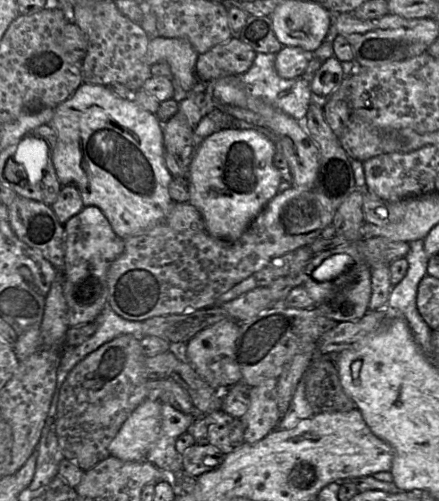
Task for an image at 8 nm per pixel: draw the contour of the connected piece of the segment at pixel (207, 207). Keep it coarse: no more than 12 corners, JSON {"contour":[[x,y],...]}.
{"contour":[[208,136],[188,169],[208,233],[236,241],[278,194],[276,145]]}

